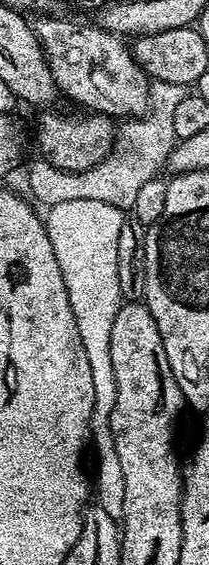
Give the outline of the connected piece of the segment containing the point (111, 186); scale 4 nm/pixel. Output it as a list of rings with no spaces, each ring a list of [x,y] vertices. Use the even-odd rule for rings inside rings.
[[[150,82],[148,113],[142,117],[124,120],[116,130],[116,140],[110,154],[97,166],[87,171],[65,172],[57,169],[44,159],[37,159],[29,171],[29,187],[32,195],[48,207],[61,204],[62,201],[105,201],[129,211],[137,201],[138,190],[145,182],[156,178],[163,169],[169,155],[177,144],[174,132],[174,110],[188,93],[188,86],[177,85],[176,82]],[[166,91],[171,91],[166,95]]]

